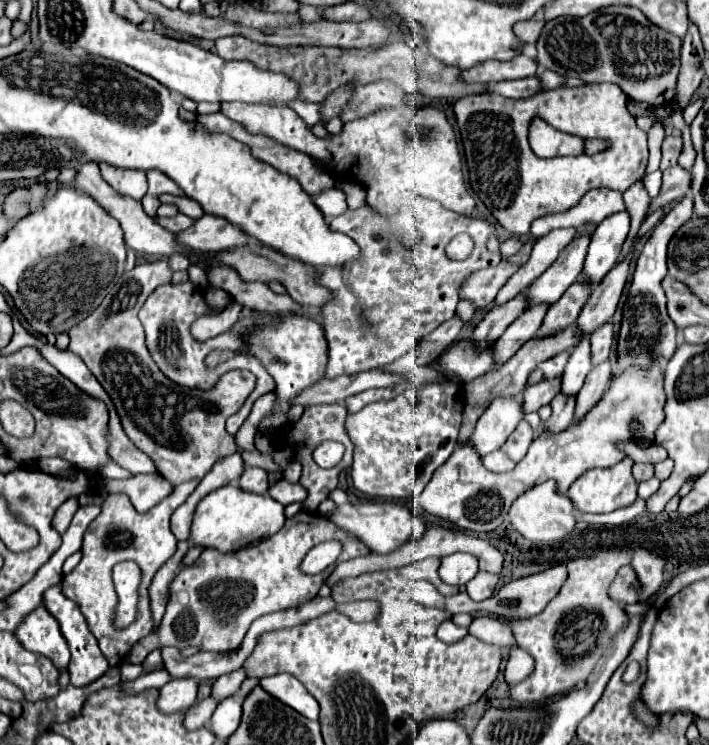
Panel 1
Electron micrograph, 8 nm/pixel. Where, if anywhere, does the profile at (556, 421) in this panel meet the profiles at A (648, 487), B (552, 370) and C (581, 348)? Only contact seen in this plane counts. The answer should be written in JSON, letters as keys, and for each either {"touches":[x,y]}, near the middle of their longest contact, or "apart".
{"A":"apart","B":"apart","C":{"touches":[566,396]}}

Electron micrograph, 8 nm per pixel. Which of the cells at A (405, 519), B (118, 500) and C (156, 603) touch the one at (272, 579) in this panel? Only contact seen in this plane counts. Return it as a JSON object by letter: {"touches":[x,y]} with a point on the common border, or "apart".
{"A":{"touches":[364,543]},"B":{"touches":[143,637]},"C":{"touches":[167,601]}}

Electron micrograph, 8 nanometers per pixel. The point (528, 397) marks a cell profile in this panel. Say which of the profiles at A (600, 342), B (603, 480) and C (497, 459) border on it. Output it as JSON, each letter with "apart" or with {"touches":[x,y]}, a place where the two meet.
{"A":"apart","B":"apart","C":"apart"}

